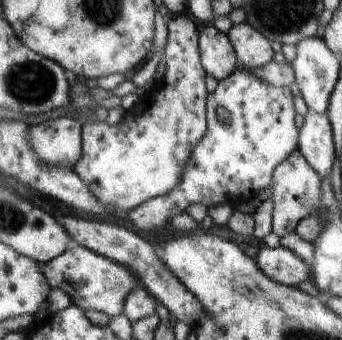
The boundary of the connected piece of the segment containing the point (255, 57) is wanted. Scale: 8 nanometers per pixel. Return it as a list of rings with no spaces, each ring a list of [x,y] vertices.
[[[247,22],[232,25],[227,37],[234,47],[239,64],[246,68],[261,67],[272,61],[271,42]]]

